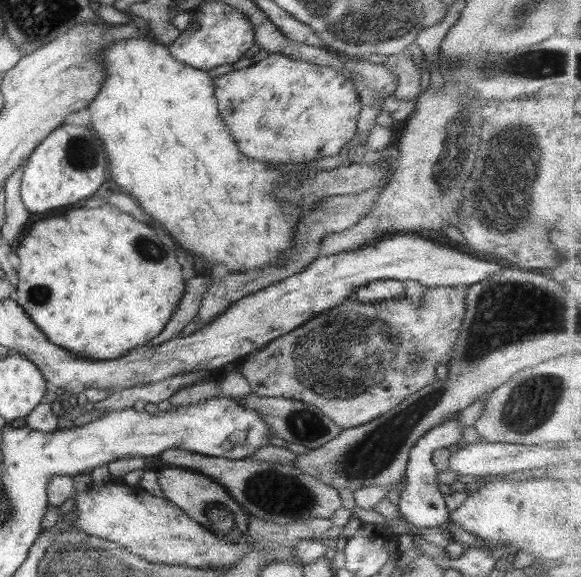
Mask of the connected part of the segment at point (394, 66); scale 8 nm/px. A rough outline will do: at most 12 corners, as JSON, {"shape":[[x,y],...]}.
{"shape":[[407,51],[381,65],[396,78],[393,96],[414,102],[420,72]]}

